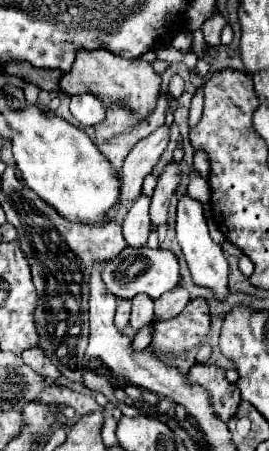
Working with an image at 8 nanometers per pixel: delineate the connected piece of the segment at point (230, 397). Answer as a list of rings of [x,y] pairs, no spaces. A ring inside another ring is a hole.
[[[195,363],[189,373],[187,373],[187,381],[191,385],[199,385],[209,393],[209,401],[211,401],[211,409],[215,413],[217,419],[221,421],[229,421],[231,415],[235,415],[237,411],[237,403],[241,401],[239,391],[235,385],[227,383],[223,369],[217,365],[203,365],[203,363]]]

